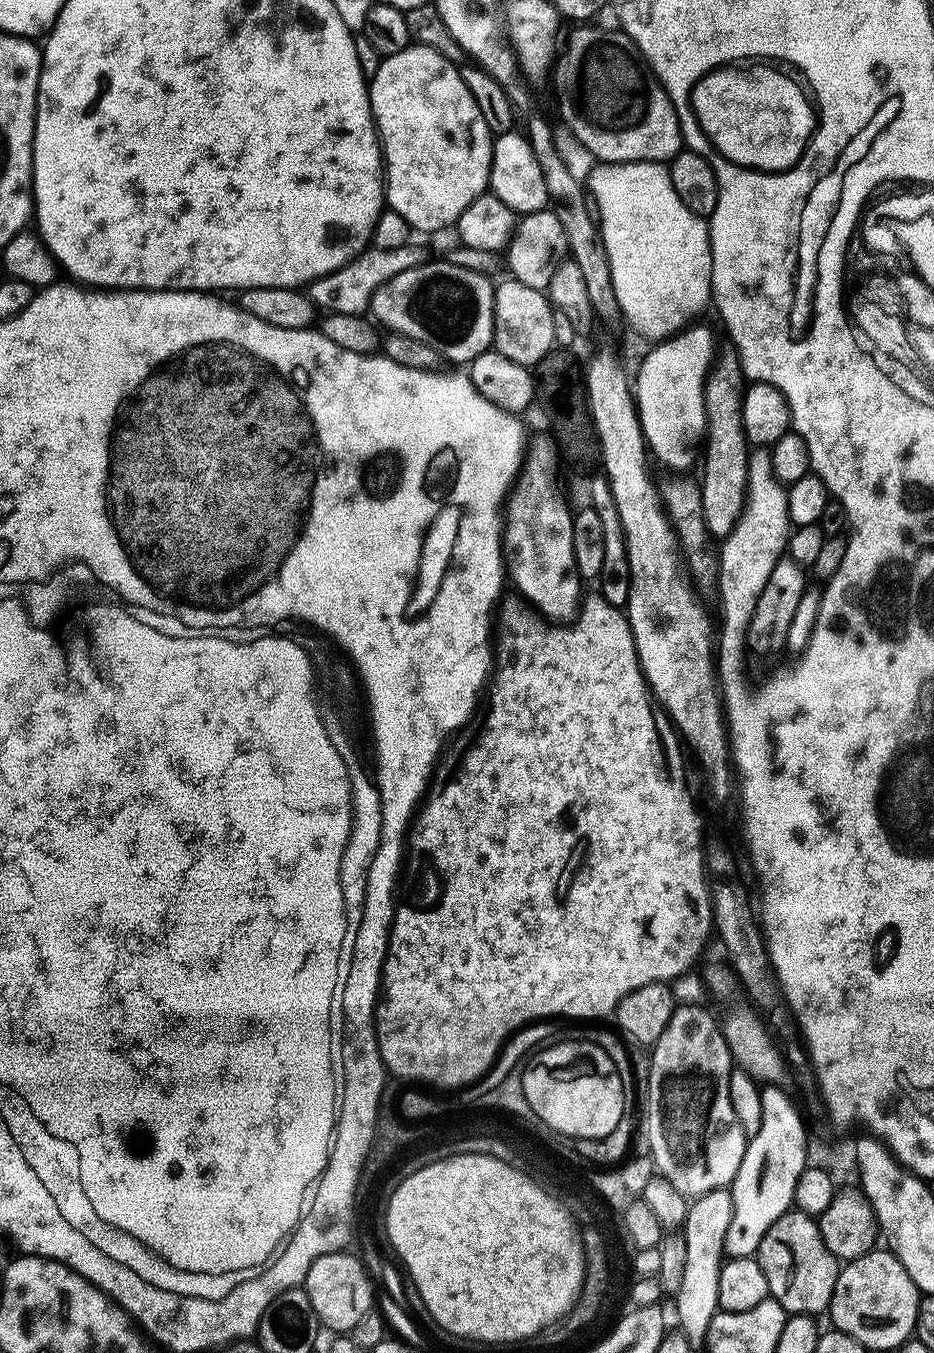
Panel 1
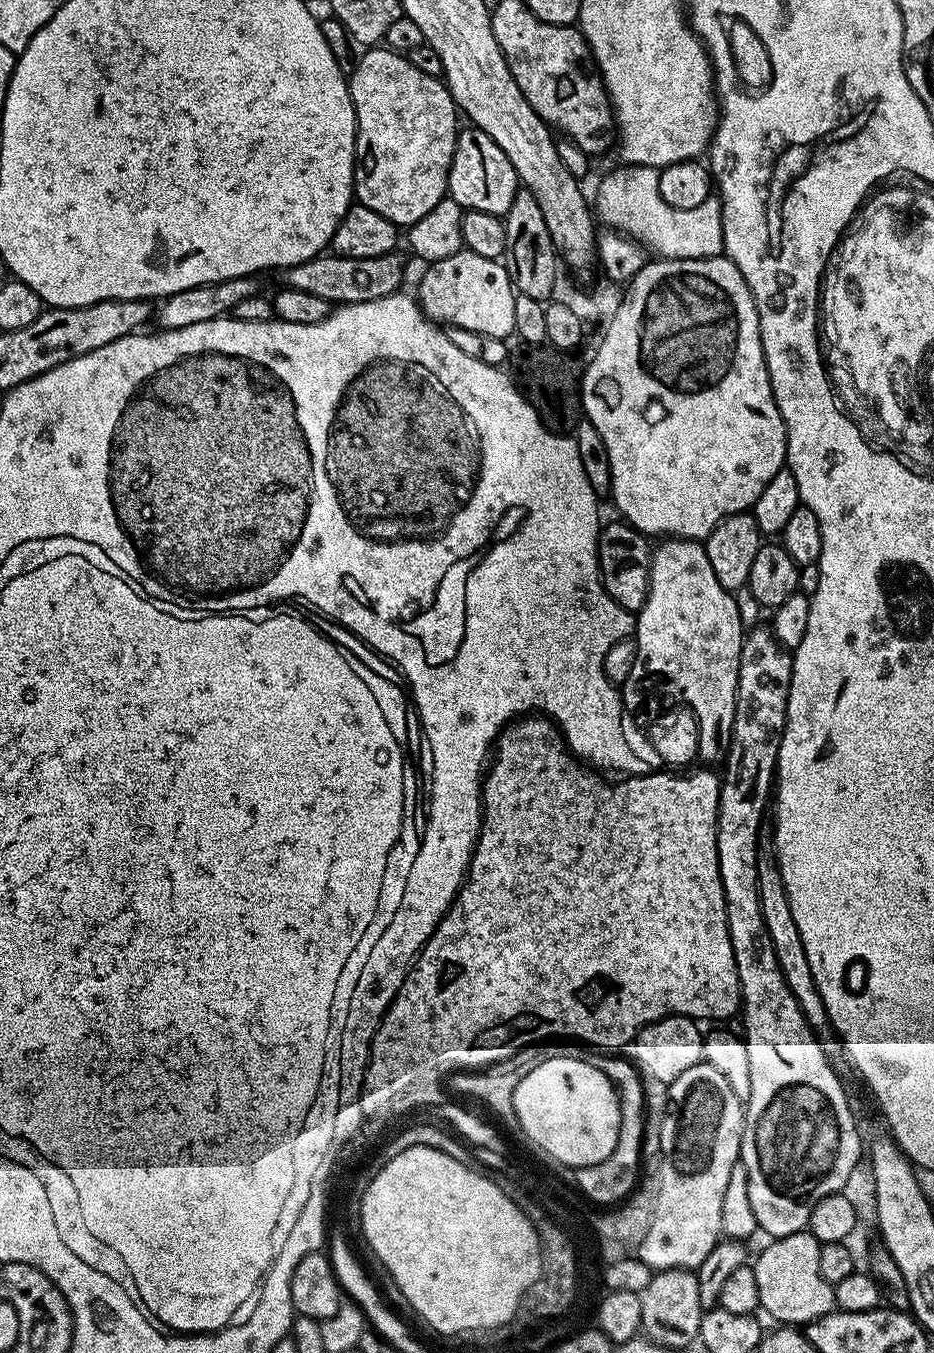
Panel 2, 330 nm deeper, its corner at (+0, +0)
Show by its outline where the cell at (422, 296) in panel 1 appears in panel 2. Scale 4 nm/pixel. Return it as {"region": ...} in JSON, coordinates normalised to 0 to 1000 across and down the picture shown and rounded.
{"region":[[[495,185],[482,191],[461,193],[448,217],[450,230],[468,240],[498,242],[511,245],[515,250],[547,249],[552,245],[550,223],[555,217],[544,205],[543,197],[535,192]]]}

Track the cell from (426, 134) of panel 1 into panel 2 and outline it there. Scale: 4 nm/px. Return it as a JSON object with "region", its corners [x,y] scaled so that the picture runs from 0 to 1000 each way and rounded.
{"region":[[[398,34],[391,38],[394,39],[391,41],[389,39],[382,44],[381,51],[375,54],[373,61],[373,66],[377,70],[379,81],[381,82],[381,137],[379,145],[384,150],[392,152],[393,154],[405,158],[409,158],[409,161],[413,161],[418,165],[425,167],[436,167],[448,164],[448,161],[454,160],[459,155],[465,155],[465,152],[469,152],[469,149],[480,145],[480,129],[482,129],[482,123],[488,110],[488,99],[490,97],[488,86],[490,86],[490,81],[488,75],[481,69],[480,63],[475,61],[474,58],[460,55],[452,55],[452,52],[448,52],[448,49],[443,49],[437,45],[436,41],[421,38],[414,34]]]}

